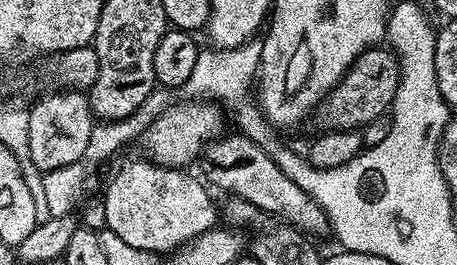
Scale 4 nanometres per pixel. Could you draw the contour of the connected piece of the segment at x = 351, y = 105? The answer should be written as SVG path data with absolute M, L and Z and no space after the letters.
M384 45L371 47L356 58L356 63L344 74L344 79L335 87L320 103L318 116L320 115L321 128L330 131L355 131L363 129L374 117L382 117L389 114L394 101L394 93L398 93L398 81L400 80L400 61L396 58L395 51Z

